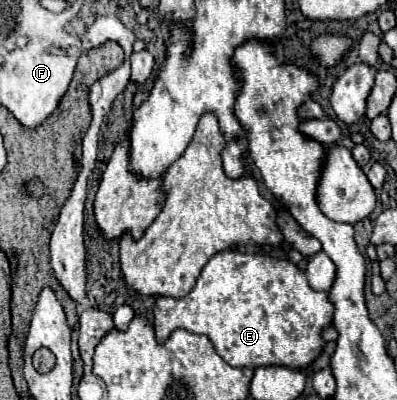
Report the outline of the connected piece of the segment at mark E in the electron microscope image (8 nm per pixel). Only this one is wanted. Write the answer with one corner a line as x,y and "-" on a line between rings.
229,249
229,251
221,251
221,253
213,255
213,257
207,261
207,265
205,265
203,271
201,271
201,277
197,279
197,283
195,283
195,287
191,289
189,295
185,295
183,299
159,297
159,299
155,301
155,307
153,307
153,327
155,327
155,337
157,337
159,343
165,343
167,337
169,337
175,329
187,329
187,331
191,331
191,333
207,335
207,337
213,341
217,353
219,353
223,359
227,359
227,363
233,365
233,367
251,367
251,369
257,369
257,367
263,367
263,365
283,365
283,367
299,369
299,371
301,371
301,369
307,369
307,367
319,357
319,353
323,351
325,339
323,339
321,333
323,333
327,327
331,327
333,309
335,309
335,307
333,307
333,303
329,301
329,293
325,293
325,291
313,291
313,289
309,287
309,283
307,283
305,273
299,271
299,267
293,265
291,261
281,261
281,259
275,259
275,257
271,257
271,255
261,255
261,253
247,255
247,253
239,253
239,251

